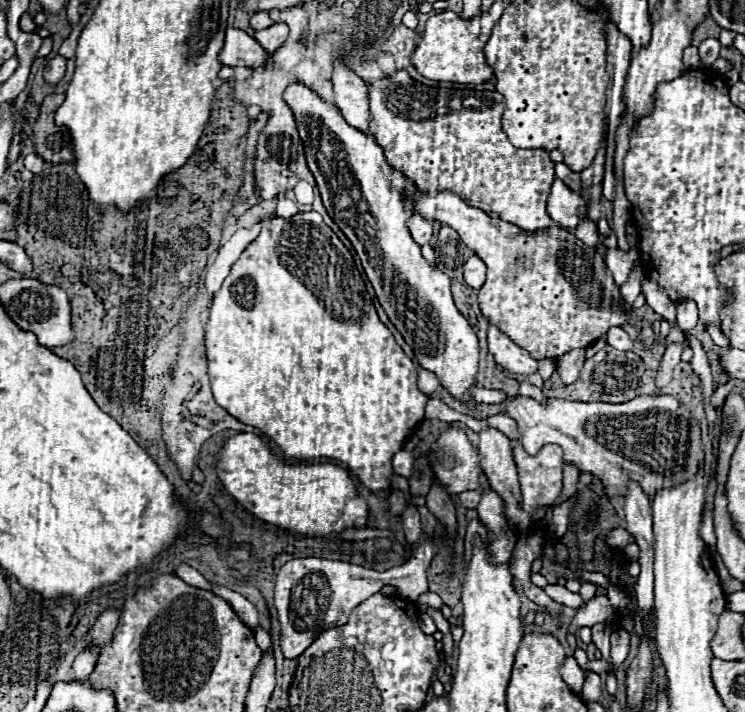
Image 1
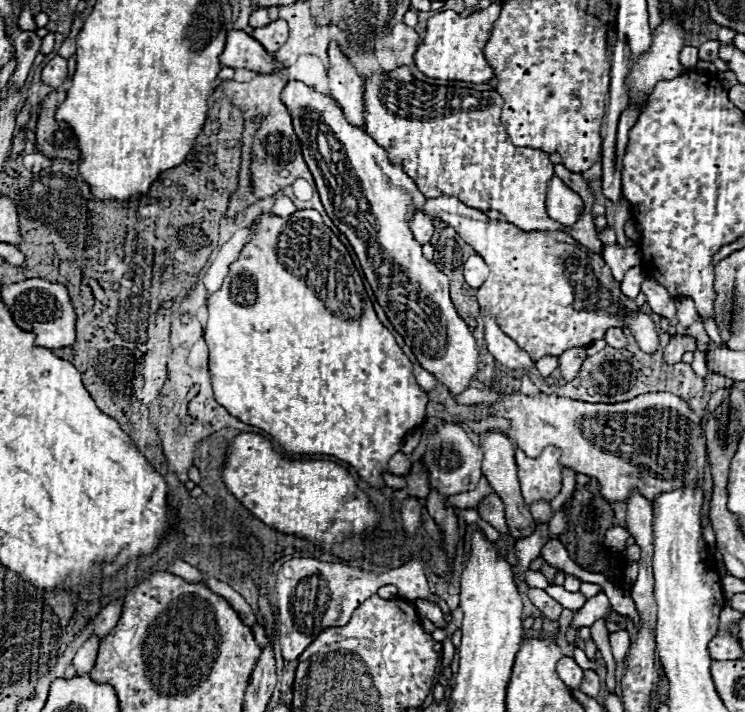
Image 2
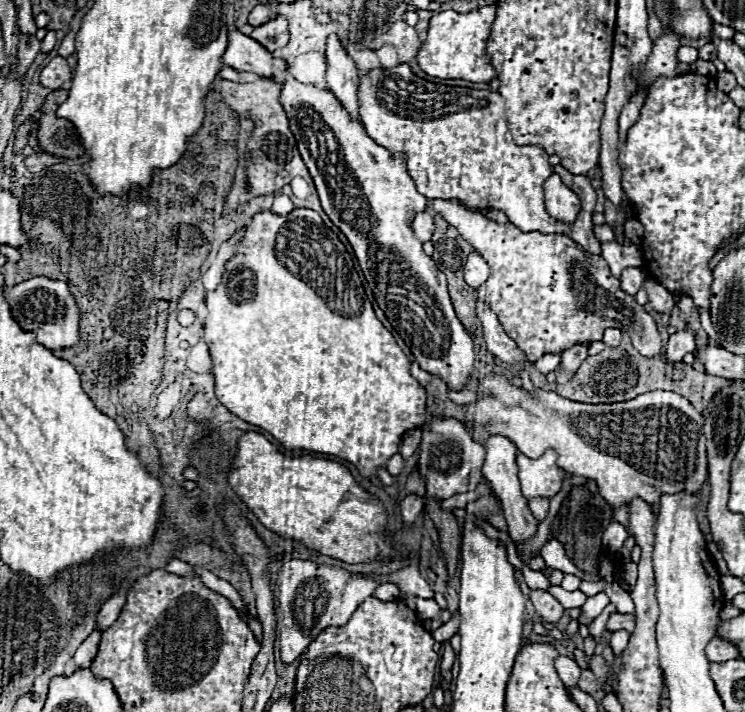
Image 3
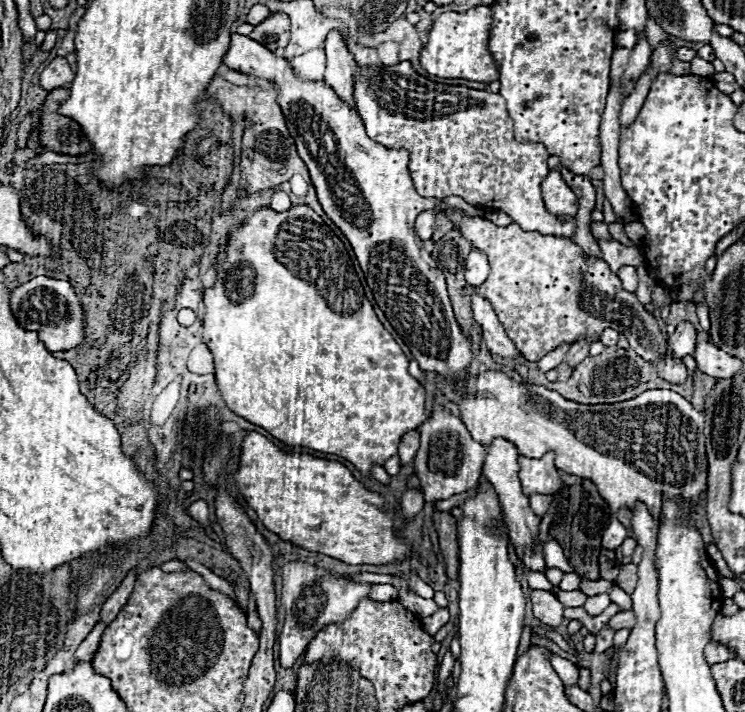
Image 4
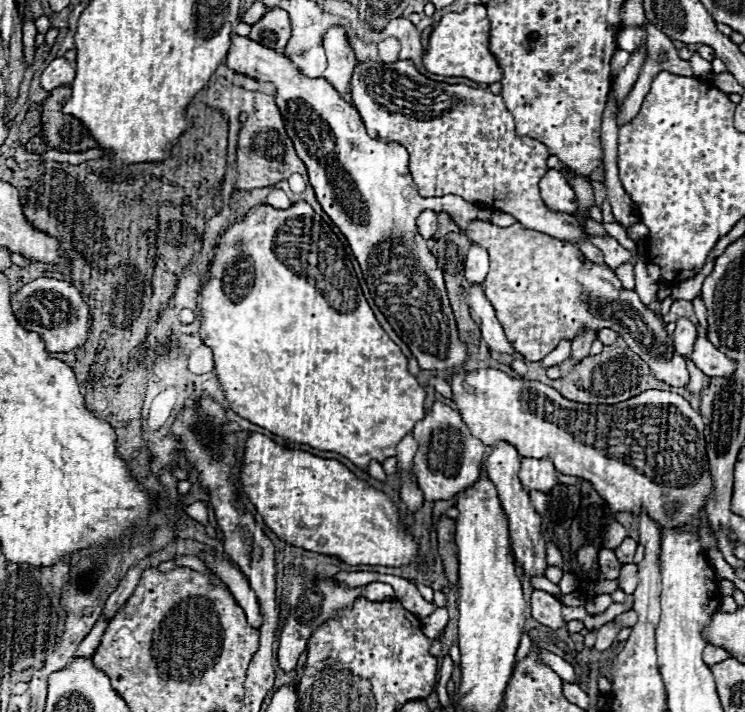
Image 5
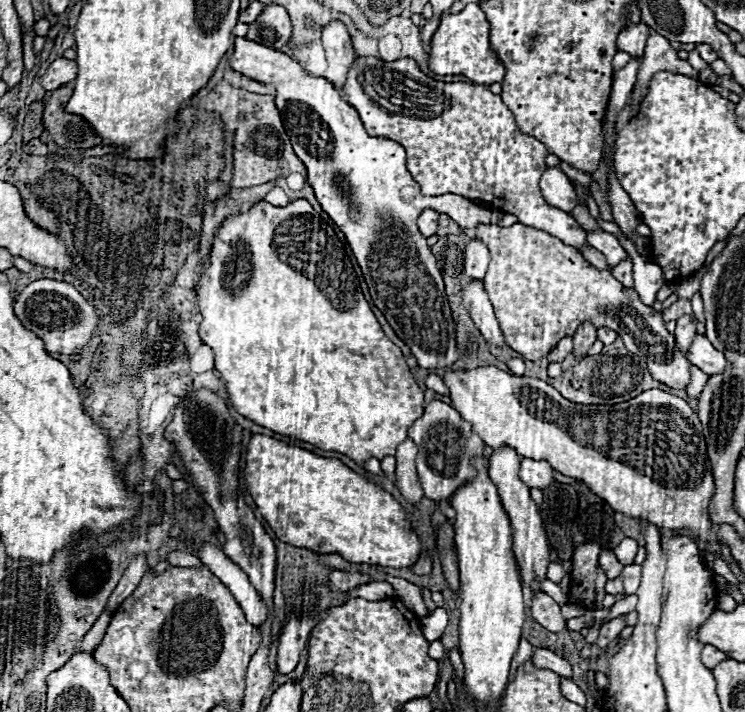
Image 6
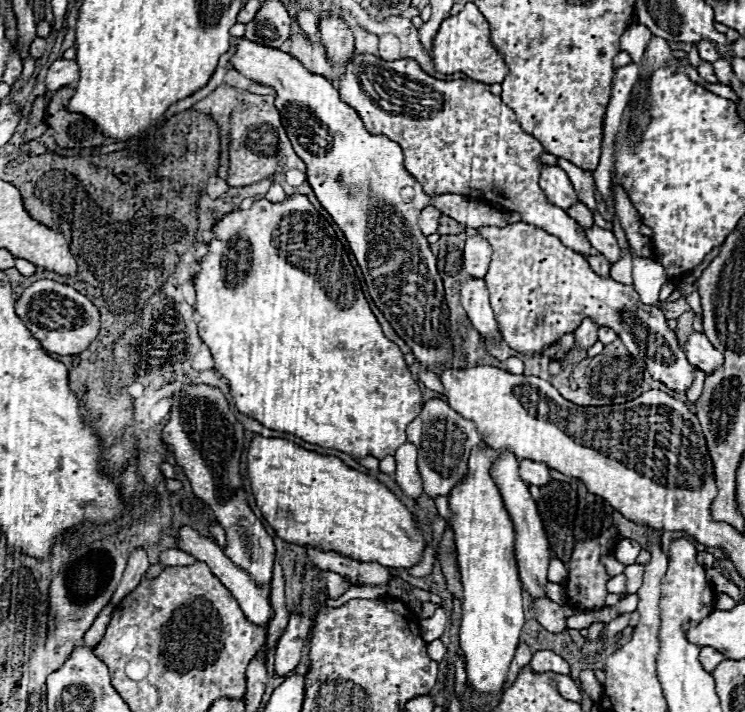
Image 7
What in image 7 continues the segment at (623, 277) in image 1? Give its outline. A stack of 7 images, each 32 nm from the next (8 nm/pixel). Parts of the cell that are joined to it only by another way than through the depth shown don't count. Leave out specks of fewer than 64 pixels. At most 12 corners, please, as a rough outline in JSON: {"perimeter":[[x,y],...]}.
{"perimeter":[[594,226],[586,230],[590,244],[610,264],[622,256],[612,232]]}

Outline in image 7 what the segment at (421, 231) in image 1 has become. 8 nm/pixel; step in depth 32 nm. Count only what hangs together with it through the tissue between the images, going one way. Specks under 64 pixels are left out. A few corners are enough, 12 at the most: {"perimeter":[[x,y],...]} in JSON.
{"perimeter":[[428,206],[422,210],[418,226],[424,236],[436,232],[440,212]]}

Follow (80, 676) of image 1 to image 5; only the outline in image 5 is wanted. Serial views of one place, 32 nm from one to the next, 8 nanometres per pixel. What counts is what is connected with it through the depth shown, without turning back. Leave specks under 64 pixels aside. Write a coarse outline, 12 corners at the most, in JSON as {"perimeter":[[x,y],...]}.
{"perimeter":[[100,618],[78,646],[76,656],[92,658],[108,622]]}

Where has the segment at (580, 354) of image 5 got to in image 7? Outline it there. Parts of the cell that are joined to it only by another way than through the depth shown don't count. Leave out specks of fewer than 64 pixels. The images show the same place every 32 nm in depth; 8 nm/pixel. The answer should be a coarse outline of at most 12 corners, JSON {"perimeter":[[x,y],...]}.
{"perimeter":[[592,320],[576,328],[574,348],[578,352],[588,348],[598,340],[596,326]]}

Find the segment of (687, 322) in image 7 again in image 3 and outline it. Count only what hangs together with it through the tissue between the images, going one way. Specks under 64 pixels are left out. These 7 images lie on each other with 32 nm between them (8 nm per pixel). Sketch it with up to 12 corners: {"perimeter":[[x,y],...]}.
{"perimeter":[[690,328],[670,336],[664,354],[668,362],[680,362],[696,350]]}

